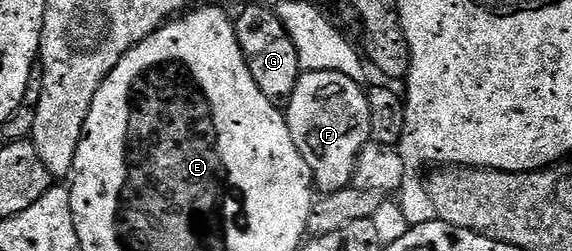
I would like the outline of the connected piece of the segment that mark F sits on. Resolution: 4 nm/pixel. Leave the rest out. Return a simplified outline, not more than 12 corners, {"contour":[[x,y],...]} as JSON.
{"contour":[[304,72],[285,116],[320,194],[371,141],[364,86]]}

